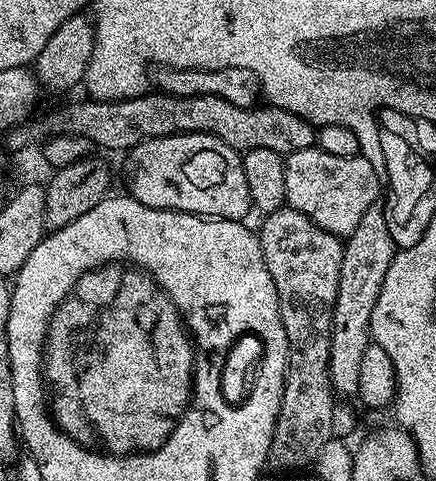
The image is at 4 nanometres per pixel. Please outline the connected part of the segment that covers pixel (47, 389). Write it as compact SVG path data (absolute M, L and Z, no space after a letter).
M121 255L121 259L99 259L100 266L119 266L121 271L137 271L137 275L145 275L145 279L149 279L149 283L153 283L153 287L160 291L161 295L165 295L165 299L169 299L169 307L173 307L173 311L177 311L177 323L181 323L181 335L185 335L185 343L189 343L189 391L183 391L181 394L181 412L177 414L177 419L173 419L173 427L169 427L169 431L165 431L165 439L161 439L161 443L153 443L153 447L133 447L133 451L113 451L113 447L101 447L101 443L85 443L84 439L77 439L77 435L73 435L69 428L61 423L58 419L56 407L54 407L54 391L53 384L49 383L49 359L47 349L44 347L39 356L39 374L37 375L37 383L41 383L41 411L45 411L45 419L49 419L49 427L53 427L53 431L57 431L57 435L61 435L61 439L69 439L69 443L73 443L73 447L81 447L81 451L85 451L85 455L97 455L97 459L145 459L145 455L157 455L157 451L165 451L165 443L169 443L169 439L173 439L173 435L177 435L177 427L181 427L181 423L185 423L185 415L189 415L189 411L193 411L193 403L197 403L197 371L201 371L201 359L205 359L205 355L209 355L209 351L201 351L201 331L193 331L193 323L189 323L189 318L185 315L185 311L181 311L181 303L177 303L177 299L173 299L173 291L169 291L169 287L165 287L165 283L161 283L161 279L157 279L157 271L153 271L153 267L149 267L149 263L137 263L137 259L129 259L129 255Z

